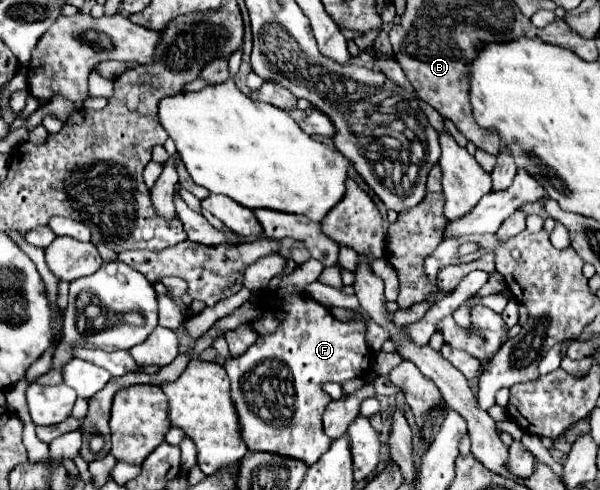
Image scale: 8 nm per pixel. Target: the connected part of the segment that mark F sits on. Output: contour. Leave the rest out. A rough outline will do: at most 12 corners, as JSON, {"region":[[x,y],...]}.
{"region":[[305,291],[226,360],[249,451],[313,465],[317,385],[371,369],[365,323]]}

